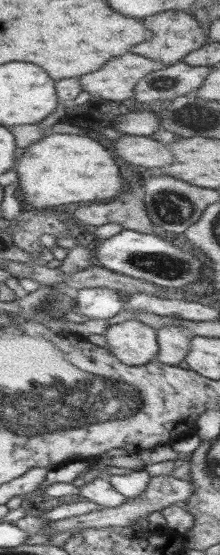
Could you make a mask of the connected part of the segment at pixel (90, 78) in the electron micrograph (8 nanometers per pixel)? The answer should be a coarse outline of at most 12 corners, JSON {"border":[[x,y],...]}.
{"border":[[122,54],[78,76],[82,92],[120,103],[166,64]]}

